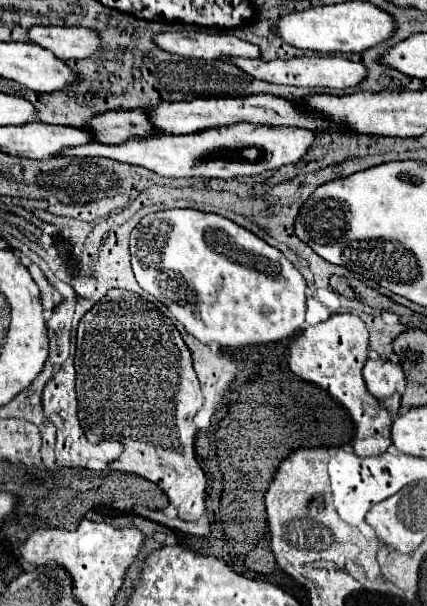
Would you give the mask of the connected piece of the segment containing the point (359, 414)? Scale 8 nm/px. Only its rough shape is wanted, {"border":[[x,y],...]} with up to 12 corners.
{"border":[[330,315],[290,345],[294,375],[356,425],[354,453],[388,449],[392,415],[368,393],[368,331]]}

